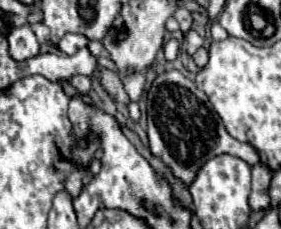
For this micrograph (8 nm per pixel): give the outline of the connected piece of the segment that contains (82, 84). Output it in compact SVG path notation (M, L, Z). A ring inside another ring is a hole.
M76 75L76 77L70 77L70 85L80 93L88 93L92 89L92 79L84 75Z

